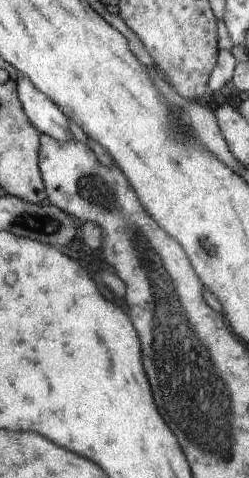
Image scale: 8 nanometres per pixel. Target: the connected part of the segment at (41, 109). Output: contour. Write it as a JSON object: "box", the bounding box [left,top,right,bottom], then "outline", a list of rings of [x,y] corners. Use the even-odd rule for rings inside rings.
{"box":[16,72,73,143],"outline":[[[19,72],[16,77],[16,95],[18,95],[24,115],[39,133],[62,143],[73,139],[64,113],[30,83],[30,79]]]}

